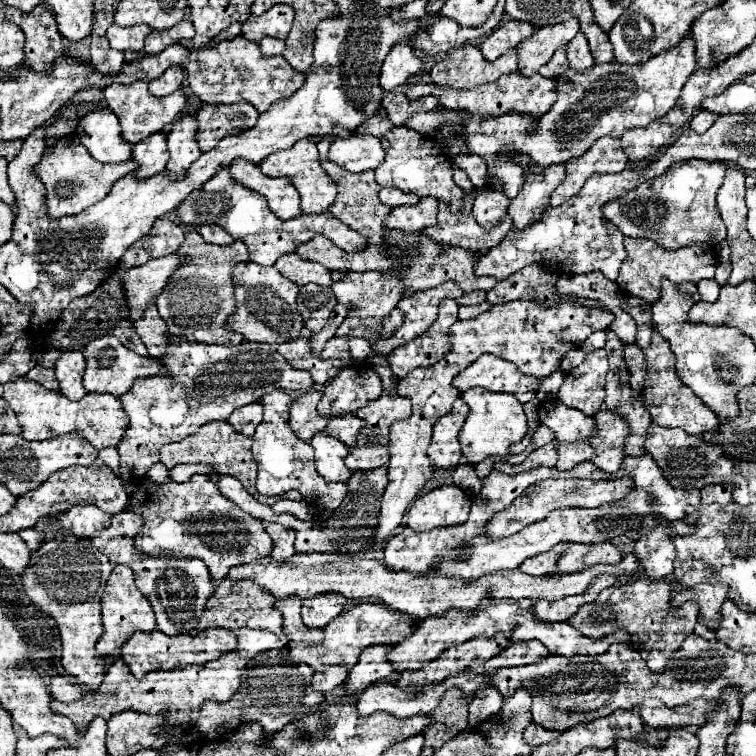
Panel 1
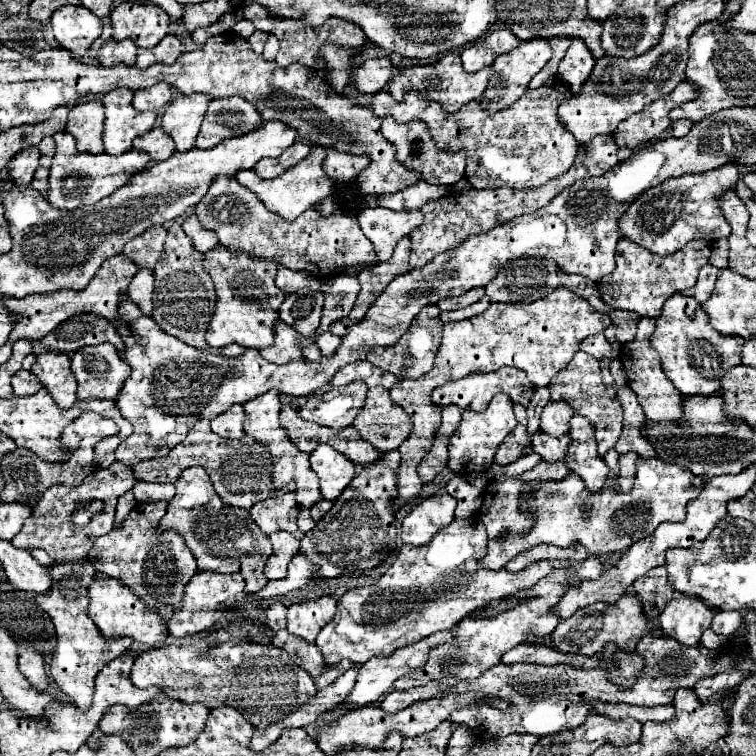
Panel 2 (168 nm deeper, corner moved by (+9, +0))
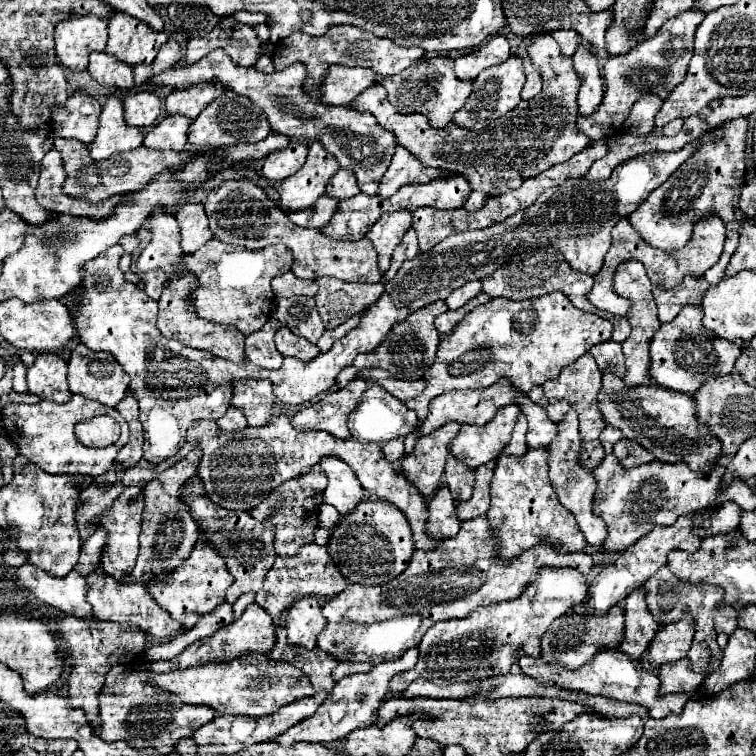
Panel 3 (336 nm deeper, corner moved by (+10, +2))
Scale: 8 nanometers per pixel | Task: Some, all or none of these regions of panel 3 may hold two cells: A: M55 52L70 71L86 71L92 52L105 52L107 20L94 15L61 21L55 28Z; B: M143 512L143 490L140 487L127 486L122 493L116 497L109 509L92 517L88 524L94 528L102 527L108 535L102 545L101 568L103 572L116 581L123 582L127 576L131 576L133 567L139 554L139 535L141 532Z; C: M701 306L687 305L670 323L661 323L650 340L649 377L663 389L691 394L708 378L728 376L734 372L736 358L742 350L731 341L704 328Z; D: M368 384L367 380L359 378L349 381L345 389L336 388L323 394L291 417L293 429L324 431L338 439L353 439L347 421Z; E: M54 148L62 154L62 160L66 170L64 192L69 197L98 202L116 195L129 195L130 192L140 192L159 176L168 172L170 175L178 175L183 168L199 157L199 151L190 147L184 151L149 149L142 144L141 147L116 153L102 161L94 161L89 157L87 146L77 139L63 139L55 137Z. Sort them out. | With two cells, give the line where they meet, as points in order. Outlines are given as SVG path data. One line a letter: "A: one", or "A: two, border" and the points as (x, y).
A: one
B: one
C: one
D: one
E: one

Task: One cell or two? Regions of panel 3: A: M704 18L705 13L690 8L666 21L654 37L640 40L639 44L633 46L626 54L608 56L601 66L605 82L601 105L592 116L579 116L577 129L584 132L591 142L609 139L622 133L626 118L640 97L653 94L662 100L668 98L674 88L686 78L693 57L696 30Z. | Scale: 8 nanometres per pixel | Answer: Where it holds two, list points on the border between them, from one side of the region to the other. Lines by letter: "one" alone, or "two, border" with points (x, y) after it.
A: one

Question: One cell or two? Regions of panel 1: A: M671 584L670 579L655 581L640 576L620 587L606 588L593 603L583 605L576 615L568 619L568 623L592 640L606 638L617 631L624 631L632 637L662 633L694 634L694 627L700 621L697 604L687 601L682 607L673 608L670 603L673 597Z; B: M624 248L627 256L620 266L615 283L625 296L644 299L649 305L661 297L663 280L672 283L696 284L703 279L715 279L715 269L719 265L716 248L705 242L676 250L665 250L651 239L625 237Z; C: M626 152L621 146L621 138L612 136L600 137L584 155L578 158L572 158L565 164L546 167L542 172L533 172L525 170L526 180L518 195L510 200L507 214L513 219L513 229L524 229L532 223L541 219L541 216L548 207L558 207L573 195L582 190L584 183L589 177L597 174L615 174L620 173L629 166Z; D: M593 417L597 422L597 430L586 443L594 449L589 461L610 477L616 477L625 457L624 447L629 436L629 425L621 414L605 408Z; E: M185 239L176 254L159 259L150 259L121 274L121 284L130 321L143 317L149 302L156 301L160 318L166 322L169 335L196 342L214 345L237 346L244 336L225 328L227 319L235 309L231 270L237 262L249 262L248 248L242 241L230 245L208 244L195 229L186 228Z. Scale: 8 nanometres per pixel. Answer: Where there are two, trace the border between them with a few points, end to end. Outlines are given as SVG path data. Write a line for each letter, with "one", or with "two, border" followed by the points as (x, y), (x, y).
A: one
B: one
C: two, border (565, 164), (565, 176), (551, 193), (547, 201), (548, 206)
D: one
E: two, border (178, 253), (184, 258), (184, 261), (168, 278), (163, 289), (155, 298), (156, 300)

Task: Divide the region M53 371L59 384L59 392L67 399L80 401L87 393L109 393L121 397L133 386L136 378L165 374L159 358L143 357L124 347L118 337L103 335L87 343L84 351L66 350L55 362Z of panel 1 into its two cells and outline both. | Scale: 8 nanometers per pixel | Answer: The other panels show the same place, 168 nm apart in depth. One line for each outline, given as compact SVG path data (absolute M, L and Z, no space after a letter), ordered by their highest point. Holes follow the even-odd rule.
M103 335L90 341L84 348L83 354L86 358L83 386L87 393L109 393L119 398L129 391L136 378L165 374L165 368L160 364L159 358L138 355L135 351L124 347L114 335Z
M66 350L55 362L53 371L59 384L59 392L67 399L80 401L87 394L83 386L86 358L81 351Z

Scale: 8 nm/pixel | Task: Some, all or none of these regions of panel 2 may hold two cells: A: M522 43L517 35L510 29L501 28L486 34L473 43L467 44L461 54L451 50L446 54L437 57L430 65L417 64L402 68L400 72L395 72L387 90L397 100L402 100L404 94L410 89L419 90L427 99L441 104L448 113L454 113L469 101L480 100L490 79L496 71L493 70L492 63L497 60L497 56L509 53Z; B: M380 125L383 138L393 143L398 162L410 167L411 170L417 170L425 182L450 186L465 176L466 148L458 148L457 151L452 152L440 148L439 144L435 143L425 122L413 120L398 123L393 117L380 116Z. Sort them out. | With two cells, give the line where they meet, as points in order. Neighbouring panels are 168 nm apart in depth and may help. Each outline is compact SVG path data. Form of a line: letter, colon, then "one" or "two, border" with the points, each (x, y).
A: two, border (460, 54), (461, 64), (469, 72), (480, 69), (486, 64), (491, 65)
B: one

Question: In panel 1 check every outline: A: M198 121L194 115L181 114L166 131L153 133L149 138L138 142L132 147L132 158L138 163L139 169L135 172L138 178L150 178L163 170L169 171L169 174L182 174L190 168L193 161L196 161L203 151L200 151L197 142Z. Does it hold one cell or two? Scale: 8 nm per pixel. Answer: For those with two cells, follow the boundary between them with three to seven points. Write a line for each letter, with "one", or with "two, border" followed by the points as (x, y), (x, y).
A: two, border (166, 131), (166, 146), (169, 158), (165, 169)

